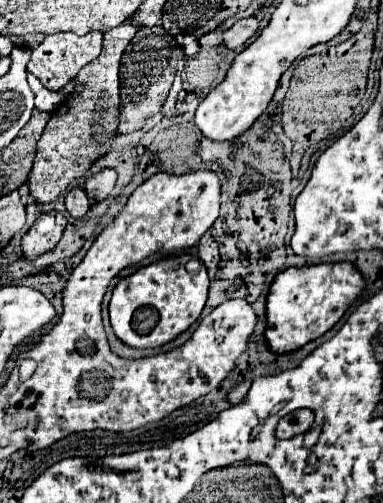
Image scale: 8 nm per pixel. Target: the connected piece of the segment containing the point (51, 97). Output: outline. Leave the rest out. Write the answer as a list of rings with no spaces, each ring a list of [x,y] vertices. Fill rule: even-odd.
[[[28,72],[27,80],[35,95],[35,108],[39,108],[39,110],[43,110],[43,112],[53,112],[53,110],[67,98],[67,96],[63,96],[61,90],[55,92],[55,90],[45,88],[30,72]]]

